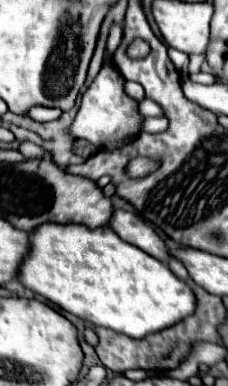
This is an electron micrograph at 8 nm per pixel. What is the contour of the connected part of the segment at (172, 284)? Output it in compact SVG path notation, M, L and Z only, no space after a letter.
M49 222L41 224L37 232L29 232L29 242L33 242L33 252L25 256L25 264L21 268L21 284L85 322L111 328L131 338L145 338L147 334L169 328L195 312L195 296L191 288L157 258L117 238L111 228L91 230L77 224Z

